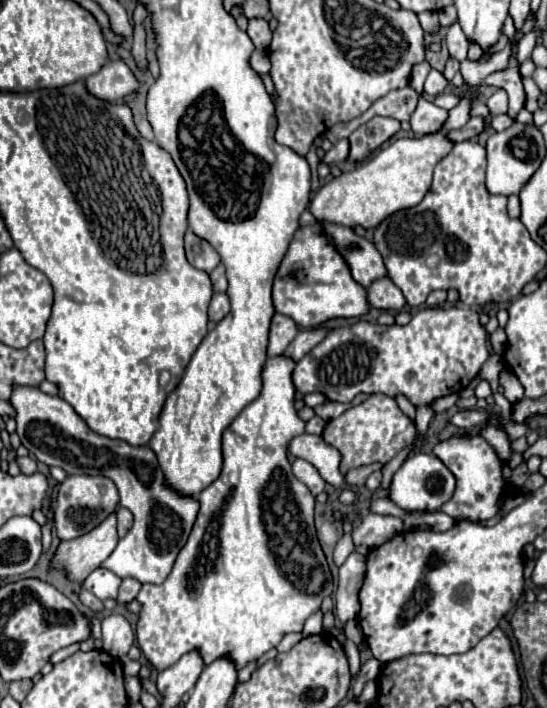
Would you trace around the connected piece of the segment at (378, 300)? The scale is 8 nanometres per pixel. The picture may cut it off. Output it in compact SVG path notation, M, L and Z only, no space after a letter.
M377 279L367 289L367 297L373 307L383 311L401 311L407 305L403 291L391 279Z

